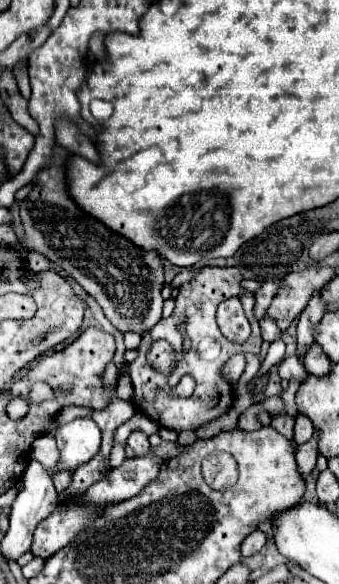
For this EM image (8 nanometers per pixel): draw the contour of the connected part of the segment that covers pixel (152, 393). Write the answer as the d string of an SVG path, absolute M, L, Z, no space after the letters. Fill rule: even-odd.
M204 267L192 281L184 283L180 287L180 293L176 297L176 307L174 313L168 319L162 319L156 327L152 327L144 337L142 343L138 347L138 357L130 363L130 379L132 379L132 387L134 387L134 397L132 397L132 405L136 409L136 413L144 413L148 419L154 417L154 421L160 427L172 429L172 431L184 431L184 429L192 429L196 431L198 427L202 427L204 423L210 423L214 419L218 419L220 415L224 415L234 401L234 389L232 385L226 381L222 367L226 365L226 361L232 357L232 353L238 351L252 351L252 353L260 353L260 345L262 345L262 337L260 337L260 329L258 329L258 319L254 317L252 309L254 309L254 293L246 291L242 287L242 273L236 267ZM230 297L238 297L242 301L242 307L248 315L248 321L252 325L252 335L248 337L248 341L240 343L232 343L228 341L216 323L216 307L230 299ZM178 315L186 315L186 333L190 337L190 349L184 351L182 347L182 337L180 331L176 329L178 323ZM156 339L166 339L168 343L176 345L176 353L180 353L180 365L176 365L176 373L172 375L192 375L196 381L196 389L188 399L174 399L168 397L168 393L158 393L156 387L162 387L168 391L170 383L168 377L164 381L142 381L144 379L144 371L142 371L142 353L148 349L148 345Z

